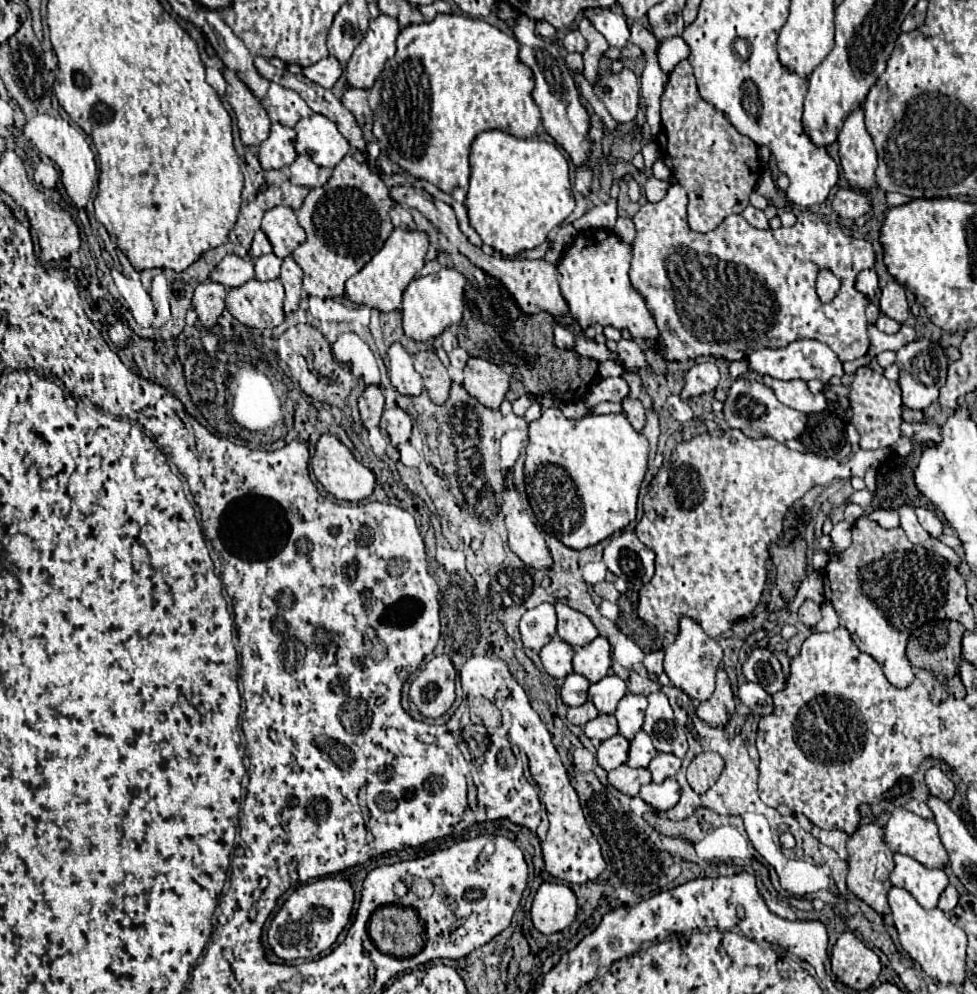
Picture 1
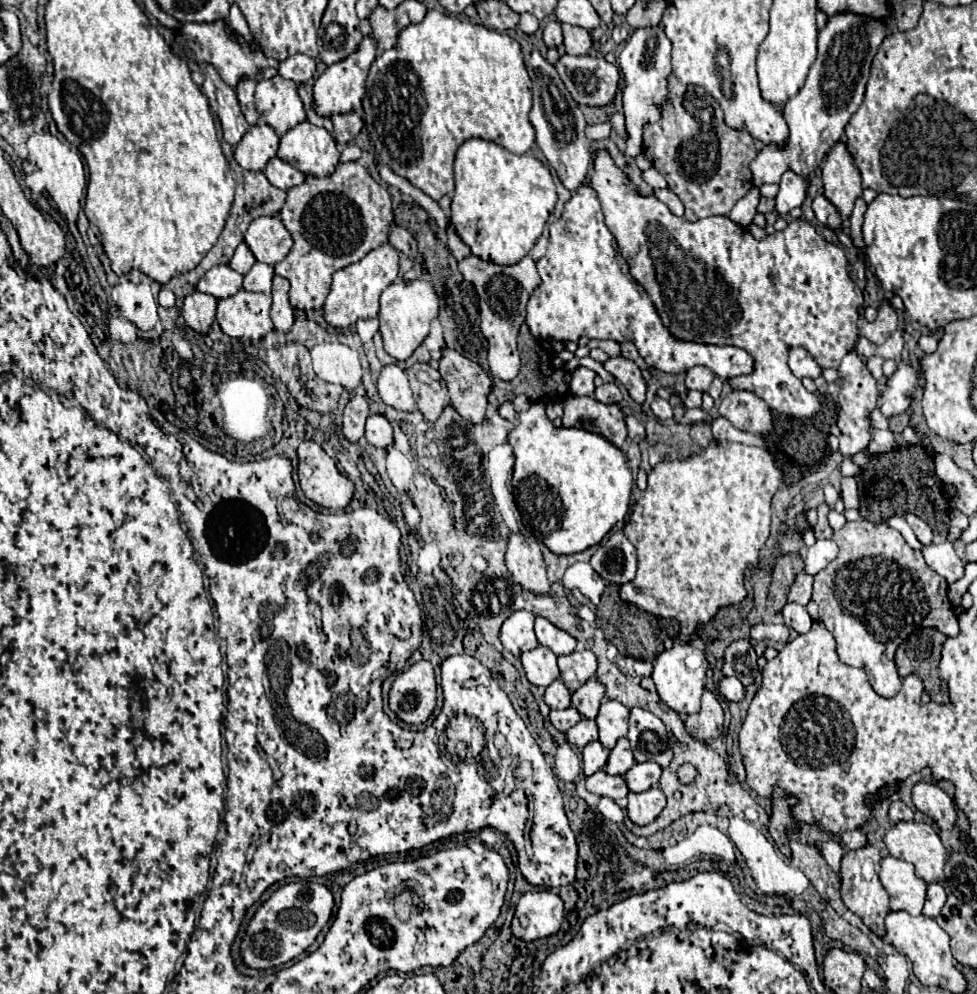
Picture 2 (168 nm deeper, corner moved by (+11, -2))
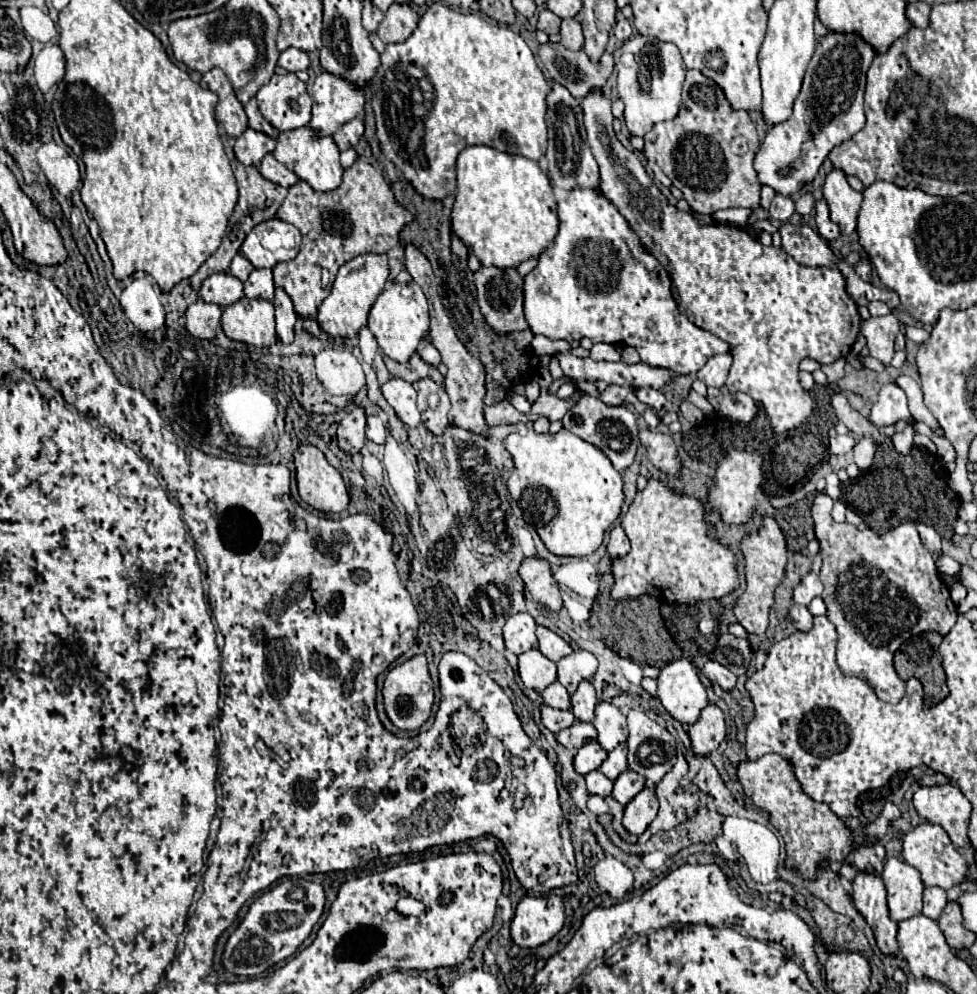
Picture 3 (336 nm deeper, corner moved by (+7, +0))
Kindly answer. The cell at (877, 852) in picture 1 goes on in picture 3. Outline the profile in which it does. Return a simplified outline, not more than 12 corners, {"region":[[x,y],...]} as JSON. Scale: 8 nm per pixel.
{"region":[[857,870],[853,904],[883,954],[897,952],[883,878]]}

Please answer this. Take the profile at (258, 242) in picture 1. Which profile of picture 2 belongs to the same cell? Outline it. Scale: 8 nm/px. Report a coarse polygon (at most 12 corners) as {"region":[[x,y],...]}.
{"region":[[241,242],[229,266],[239,274],[247,274],[255,256]]}

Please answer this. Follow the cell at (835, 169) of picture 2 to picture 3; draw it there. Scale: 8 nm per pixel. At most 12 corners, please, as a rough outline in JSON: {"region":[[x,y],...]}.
{"region":[[833,168],[823,196],[843,234],[857,226],[863,194],[849,186],[847,174]]}

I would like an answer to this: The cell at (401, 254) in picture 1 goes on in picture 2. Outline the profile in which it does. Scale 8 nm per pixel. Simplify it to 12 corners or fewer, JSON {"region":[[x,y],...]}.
{"region":[[391,244],[333,274],[325,320],[347,328],[375,318],[397,278]]}

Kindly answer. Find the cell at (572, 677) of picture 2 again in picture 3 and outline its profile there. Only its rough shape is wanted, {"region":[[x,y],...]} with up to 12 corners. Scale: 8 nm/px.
{"region":[[587,650],[557,662],[557,680],[573,694],[597,670]]}

